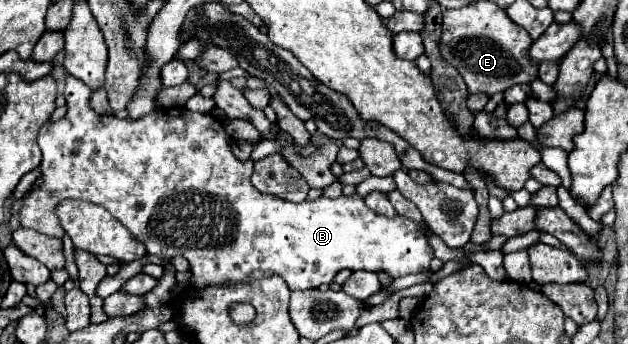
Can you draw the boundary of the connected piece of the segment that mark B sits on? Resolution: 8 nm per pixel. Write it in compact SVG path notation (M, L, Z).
M66 75L66 89L64 89L64 95L66 95L66 105L68 105L68 113L60 119L60 121L48 121L40 133L38 133L38 145L42 147L42 175L44 175L44 183L36 189L32 189L26 199L24 199L24 205L20 209L20 223L22 227L30 227L30 229L36 229L44 235L50 235L50 237L62 237L64 235L64 229L60 227L60 221L56 217L56 205L64 199L84 199L84 201L90 201L90 203L98 203L102 205L104 209L108 209L112 213L114 219L118 219L140 243L144 243L146 251L150 255L156 255L156 257L186 257L190 261L190 269L192 269L192 279L190 283L198 289L206 289L206 287L212 287L212 285L222 285L222 283L248 283L248 281L256 281L256 279L264 279L264 277L270 277L270 275L280 275L288 289L290 291L296 291L296 289L316 289L318 285L322 283L330 283L334 279L334 275L340 271L340 269L352 269L352 271L358 271L358 269L364 269L364 271L386 271L390 273L392 277L404 277L404 275L410 275L410 273L420 273L420 271L428 271L430 269L430 261L434 259L434 251L432 247L428 245L422 229L426 229L426 225L422 223L420 227L412 221L412 219L406 219L406 217L382 217L374 211L370 211L366 205L364 205L364 199L358 197L358 195L352 195L352 197L338 197L338 199L328 199L328 197L320 197L316 201L302 201L302 203L290 203L290 201L282 201L280 197L274 197L274 195L268 195L268 193L262 193L258 189L254 189L250 177L254 173L254 163L252 161L242 161L238 159L234 153L232 153L232 147L230 147L230 141L232 137L228 135L228 131L224 129L224 123L220 119L216 119L214 115L210 113L194 113L194 111L188 111L186 107L170 107L170 109L160 109L156 113L150 113L148 117L142 117L140 121L130 121L130 119L118 119L116 115L98 115L96 111L90 109L88 105L88 99L90 99L90 89L86 89L88 85L84 85L84 81L72 77L72 75Z

